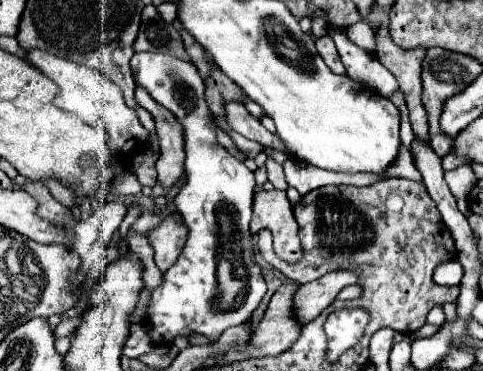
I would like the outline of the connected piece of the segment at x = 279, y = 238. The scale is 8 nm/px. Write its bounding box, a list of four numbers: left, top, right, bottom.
[251,190,303,262]

